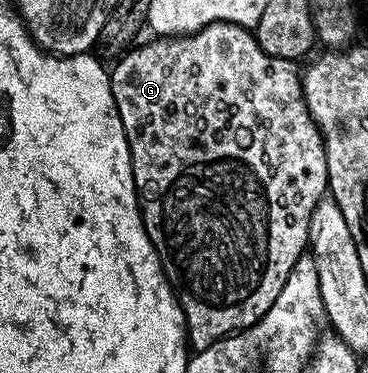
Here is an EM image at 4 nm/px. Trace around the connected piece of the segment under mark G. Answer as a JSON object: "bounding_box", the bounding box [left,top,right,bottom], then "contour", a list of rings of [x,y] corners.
{"bounding_box":[110,22,328,351],"contour":[[[213,22],[211,26],[198,31],[198,33],[193,36],[162,36],[154,41],[158,42],[146,42],[143,46],[138,44],[125,51],[125,53],[115,61],[119,62],[116,63],[115,66],[112,66],[110,70],[110,83],[112,84],[112,96],[116,100],[116,108],[120,112],[120,120],[124,124],[124,132],[128,140],[134,183],[138,189],[138,204],[142,208],[142,223],[148,232],[148,236],[152,240],[152,244],[156,248],[158,258],[162,262],[162,271],[165,272],[166,278],[170,281],[170,286],[173,288],[174,295],[177,296],[180,308],[186,317],[186,336],[189,345],[193,347],[195,351],[199,351],[208,348],[212,344],[216,344],[221,338],[228,337],[229,334],[237,334],[240,330],[247,330],[248,327],[256,325],[264,316],[264,312],[268,312],[268,308],[272,308],[272,304],[276,300],[276,296],[280,296],[280,288],[284,288],[284,284],[288,280],[288,276],[292,272],[296,260],[307,253],[310,240],[310,217],[316,208],[316,204],[322,201],[328,190],[326,184],[328,180],[328,164],[326,163],[322,134],[318,130],[318,125],[314,122],[314,117],[310,115],[310,109],[308,108],[306,97],[302,91],[302,74],[300,70],[294,67],[297,65],[289,58],[268,56],[264,50],[260,48],[257,37],[255,37],[247,27],[237,26],[231,22]]]}

